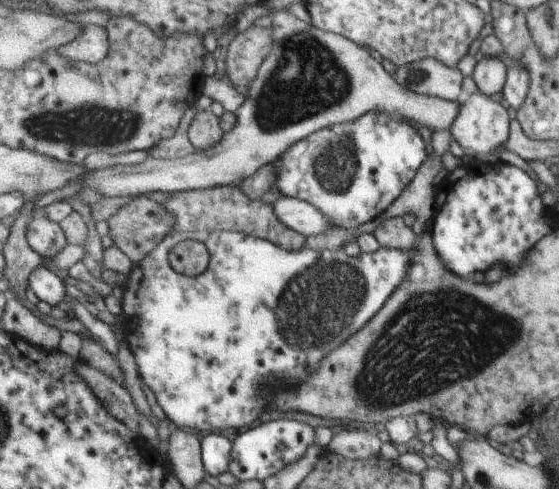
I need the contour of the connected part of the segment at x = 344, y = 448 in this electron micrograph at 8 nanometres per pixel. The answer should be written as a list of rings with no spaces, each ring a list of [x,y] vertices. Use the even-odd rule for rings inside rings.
[[[361,426],[355,430],[341,430],[333,435],[326,449],[348,460],[367,460],[379,455],[381,444],[375,433]]]

